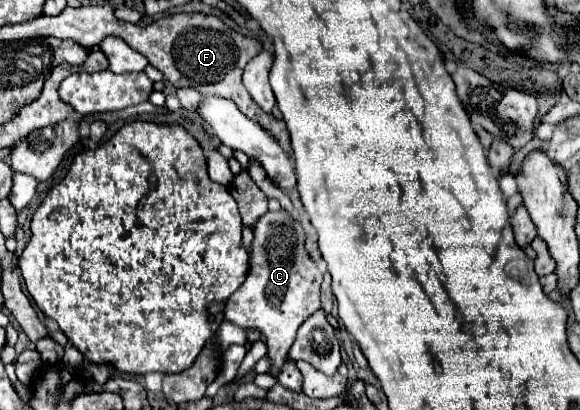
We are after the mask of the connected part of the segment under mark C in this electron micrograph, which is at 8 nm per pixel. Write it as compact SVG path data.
M282 209L266 213L254 227L250 273L226 301L226 319L240 319L242 329L276 329L276 369L280 369L288 361L298 327L320 309L320 283L322 273L304 249L302 225Z

